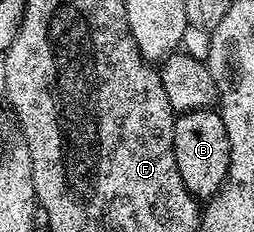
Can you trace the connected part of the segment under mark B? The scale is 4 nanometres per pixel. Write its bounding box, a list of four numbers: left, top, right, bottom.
[173,110,231,201]

